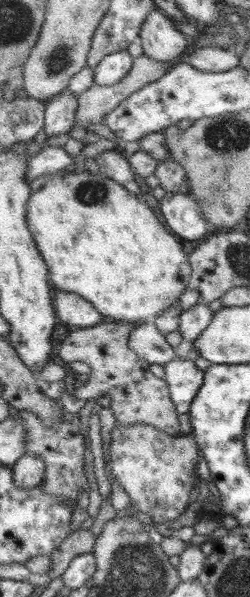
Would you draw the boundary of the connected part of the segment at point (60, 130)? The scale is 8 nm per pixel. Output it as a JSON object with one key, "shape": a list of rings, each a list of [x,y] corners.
{"shape":[[[63,90],[47,101],[44,112],[44,128],[48,138],[63,136],[73,127],[78,100],[75,94]]]}

